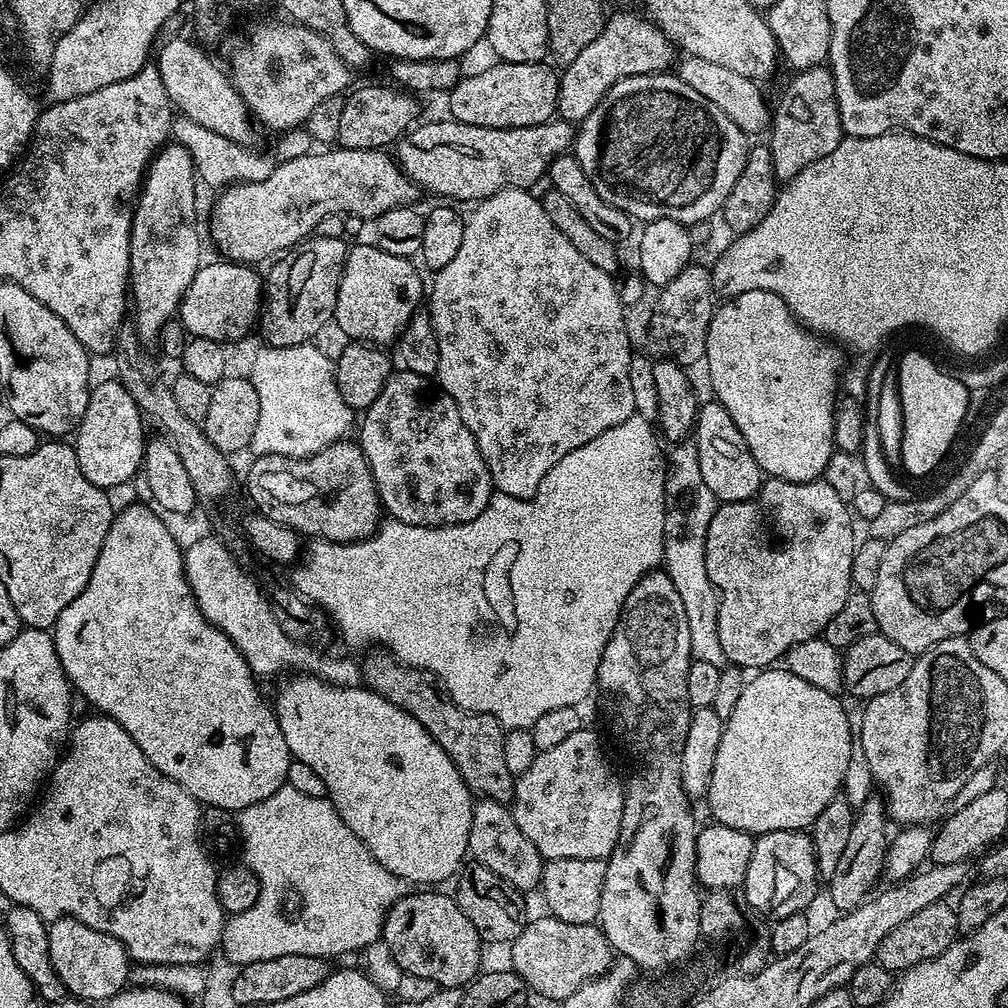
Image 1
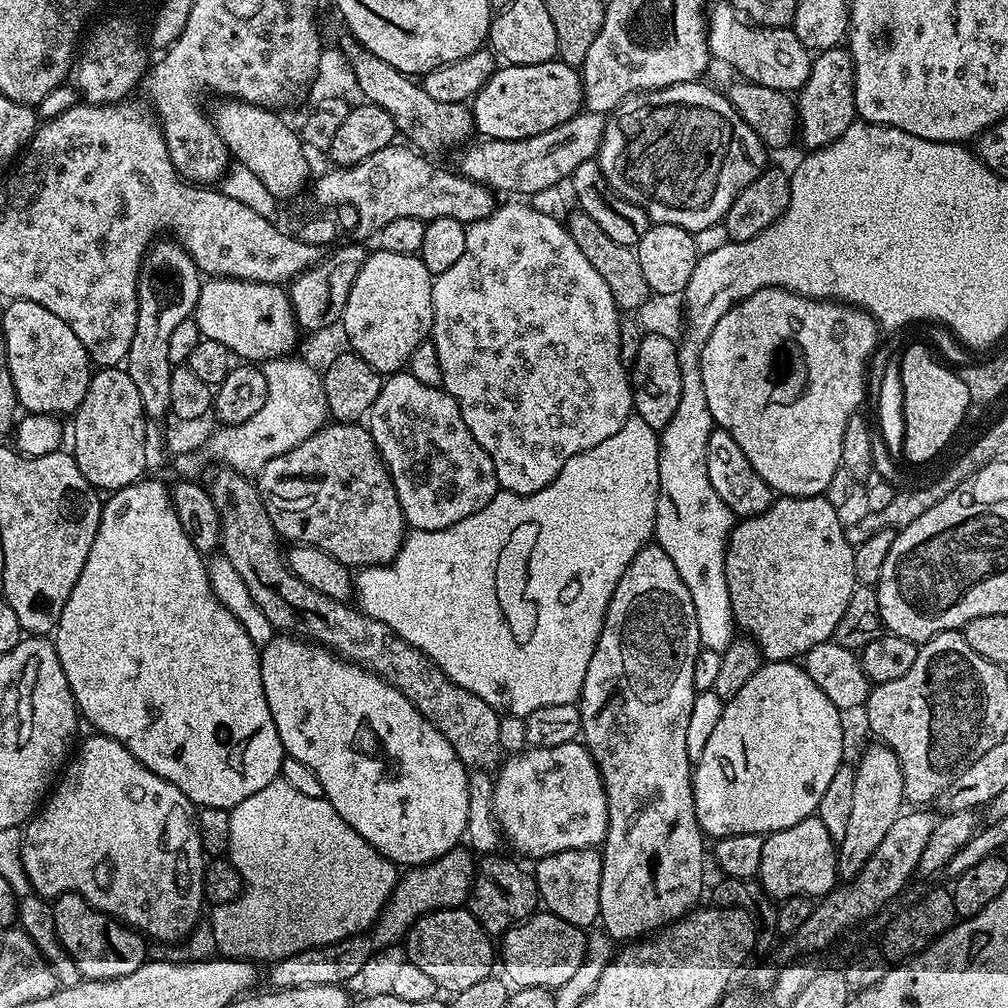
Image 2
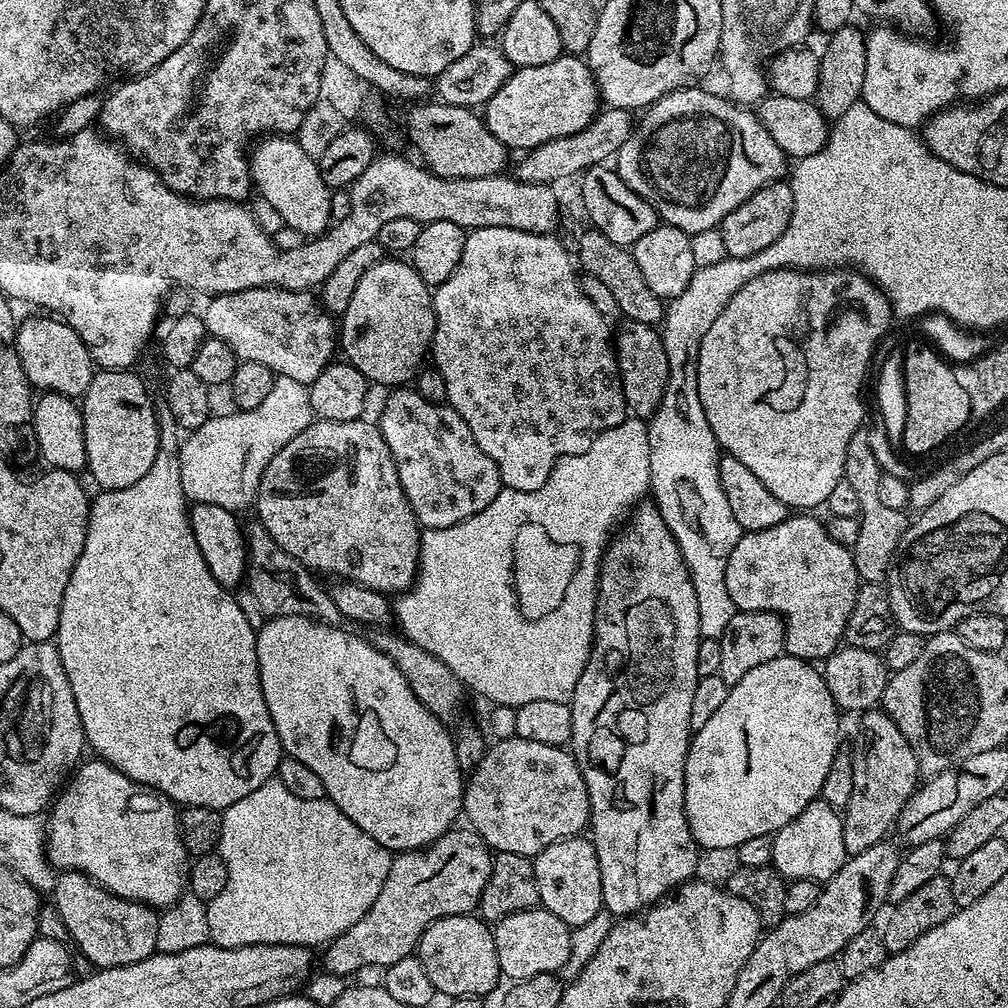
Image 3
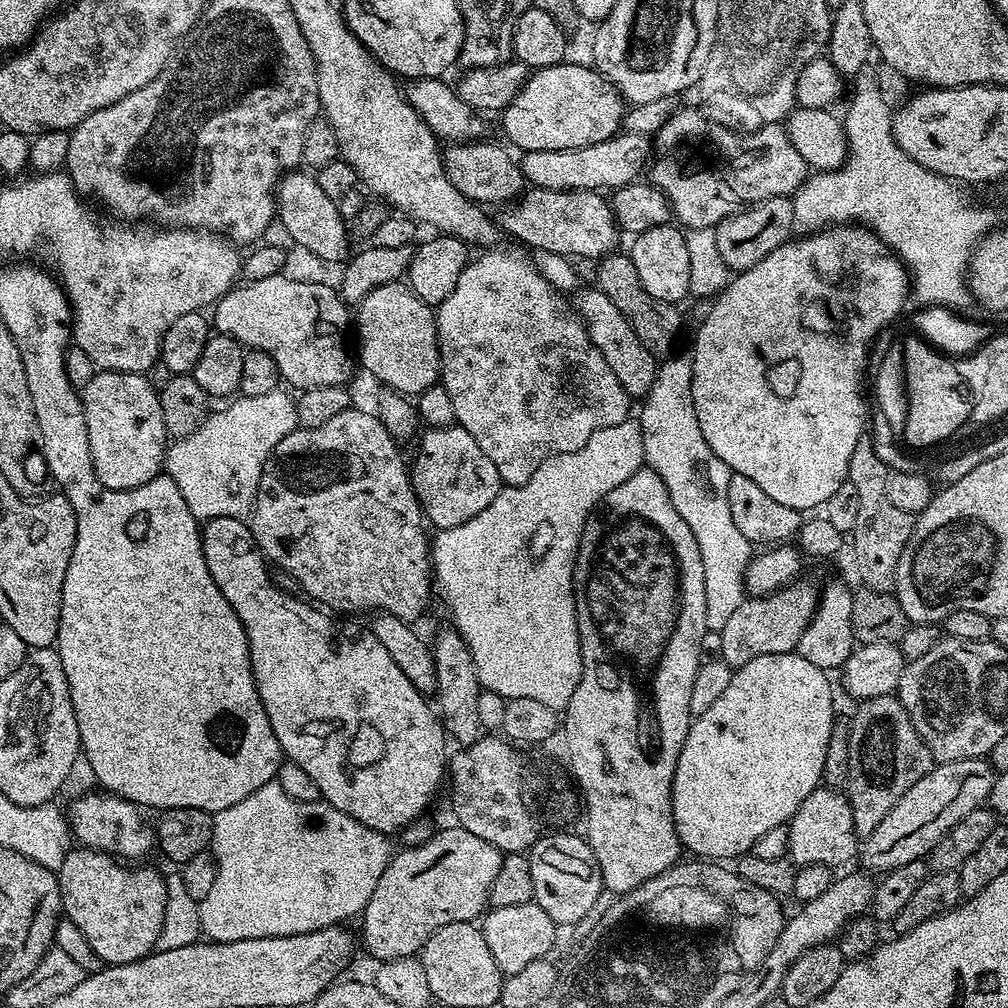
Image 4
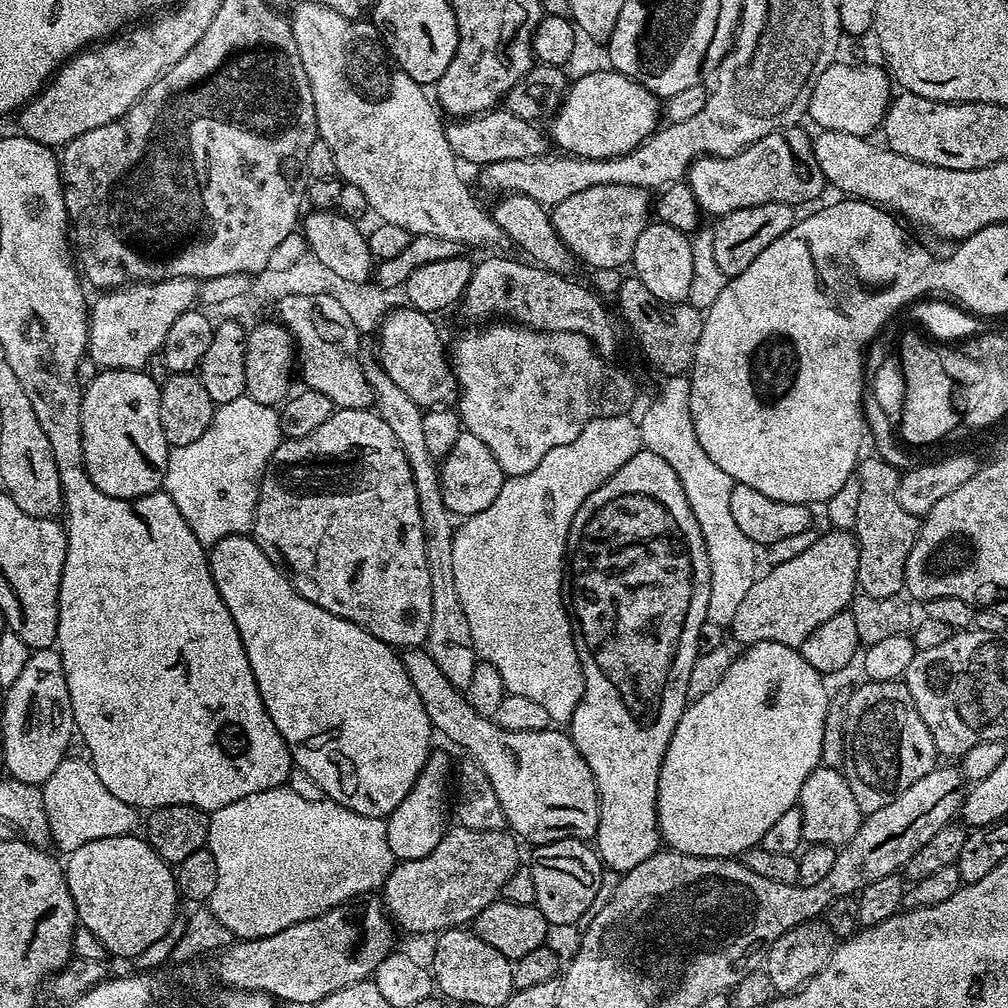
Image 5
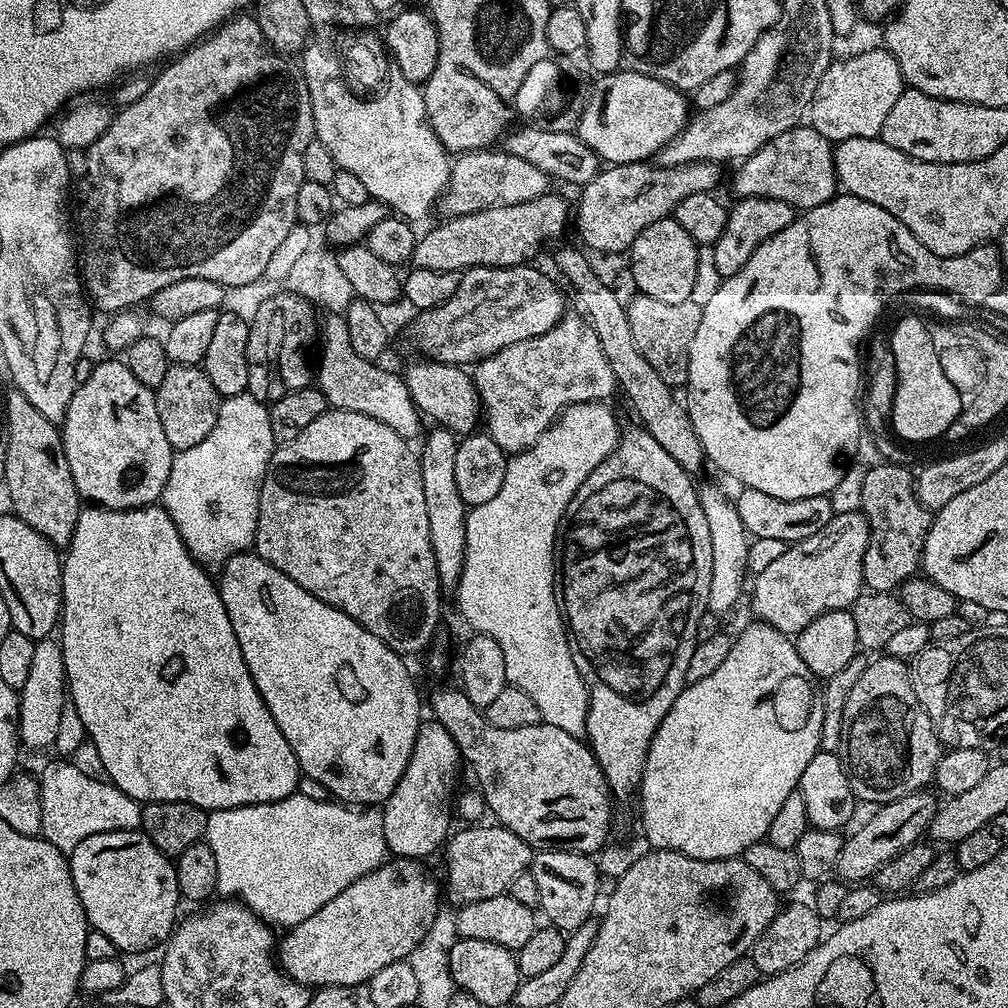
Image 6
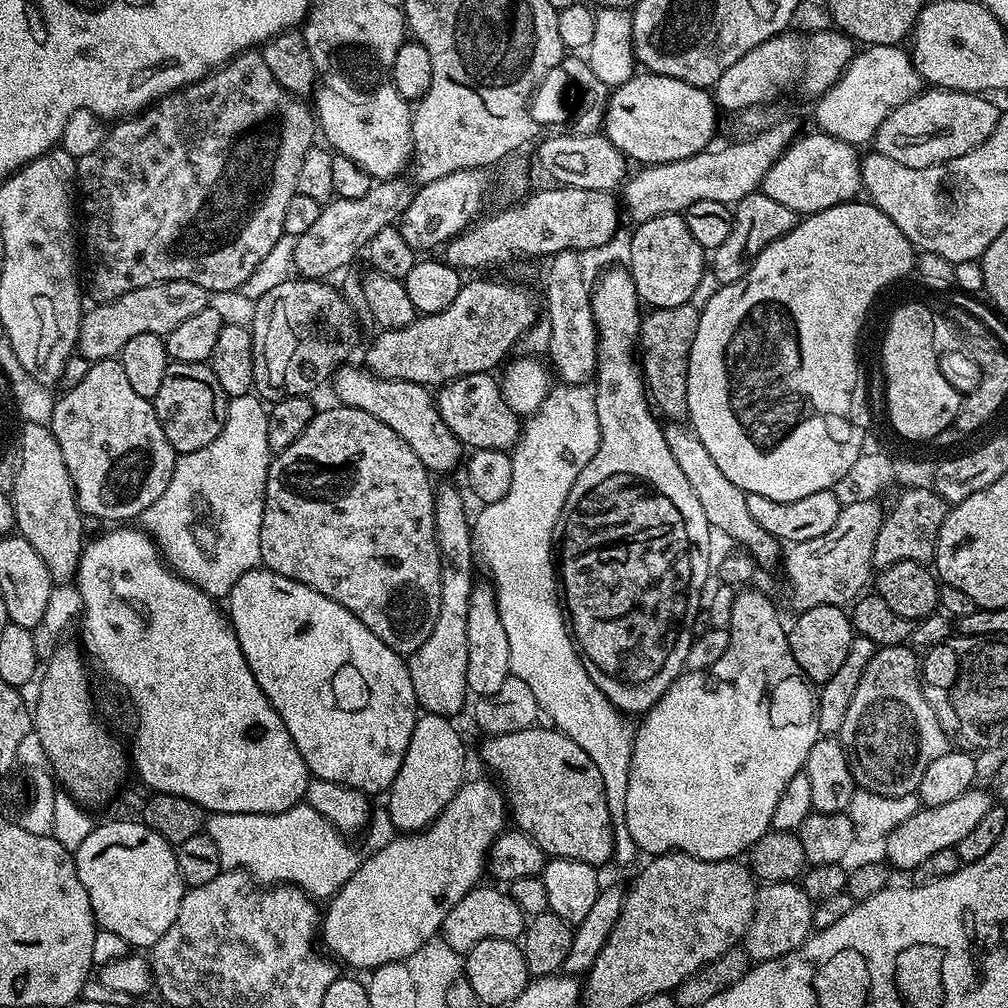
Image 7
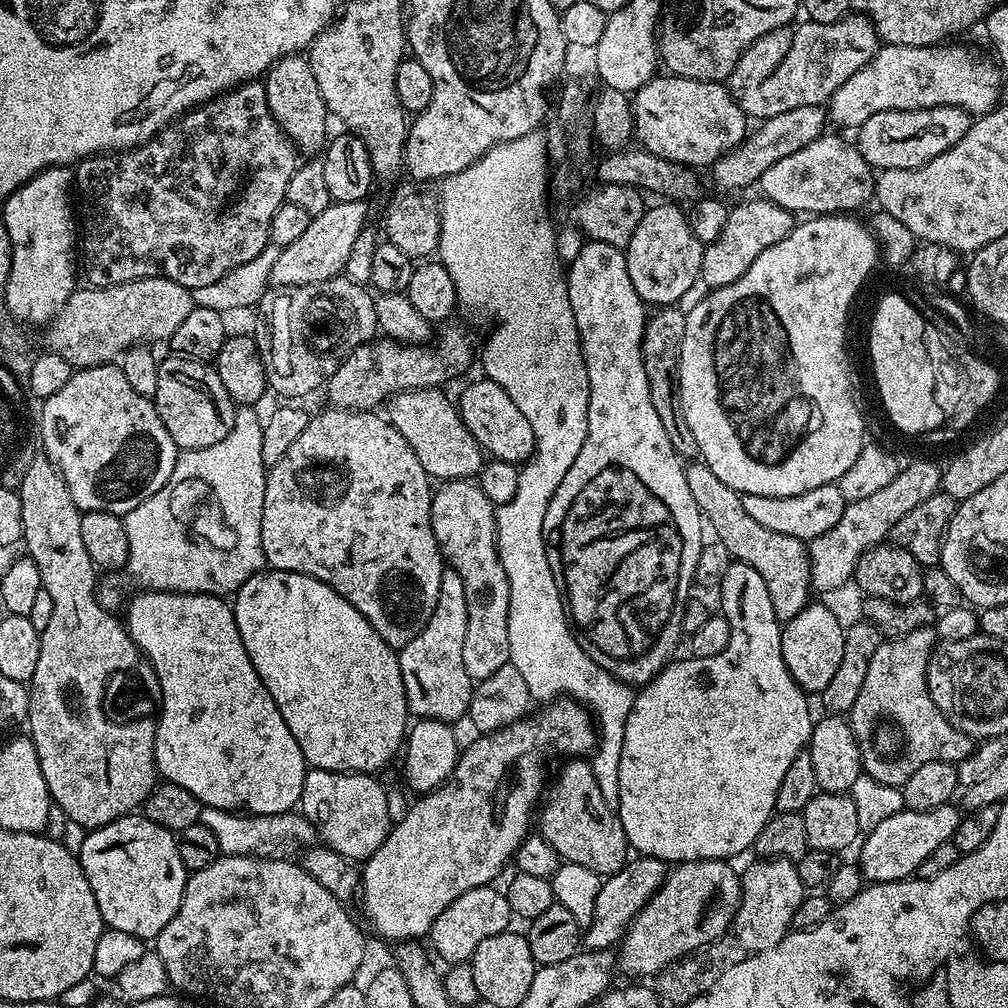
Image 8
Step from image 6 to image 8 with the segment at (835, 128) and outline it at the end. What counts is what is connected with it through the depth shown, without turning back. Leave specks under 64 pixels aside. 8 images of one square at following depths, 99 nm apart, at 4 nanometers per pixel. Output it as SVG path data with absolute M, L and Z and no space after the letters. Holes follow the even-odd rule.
M954 42L945 43L943 46L894 46L884 44L876 57L854 74L845 84L832 95L830 101L830 116L844 128L859 129L874 114L889 112L890 110L922 110L936 106L954 106L969 112L973 117L979 118L986 112L1001 103L1000 91L1004 88L1005 77L1002 75L997 61L974 60L966 50L954 45Z

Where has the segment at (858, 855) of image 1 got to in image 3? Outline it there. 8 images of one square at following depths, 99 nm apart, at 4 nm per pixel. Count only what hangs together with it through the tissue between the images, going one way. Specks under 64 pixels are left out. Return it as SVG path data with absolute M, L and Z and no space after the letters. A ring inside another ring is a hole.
M869 710L861 715L858 734L850 740L850 751L854 762L854 791L850 794L850 802L842 810L844 818L842 838L846 838L849 856L857 856L870 850L870 846L881 843L887 837L884 835L893 831L901 810L917 789L922 773L910 742L906 742L902 730L898 730L898 726L894 726L892 719L882 710Z

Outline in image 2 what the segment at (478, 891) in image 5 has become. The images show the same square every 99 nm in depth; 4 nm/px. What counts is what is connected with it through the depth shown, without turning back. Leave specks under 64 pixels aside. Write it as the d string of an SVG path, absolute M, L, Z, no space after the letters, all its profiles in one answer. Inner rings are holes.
M457 846L432 863L412 866L405 872L408 873L405 876L403 873L397 879L392 897L381 910L380 917L376 919L366 938L360 934L349 936L348 939L328 944L325 948L302 950L298 954L275 961L269 967L272 968L268 972L268 980L272 983L269 985L276 990L302 986L347 985L347 980L354 979L363 970L364 963L372 952L372 944L376 948L388 948L399 940L401 943L407 937L408 929L419 916L425 916L428 912L437 912L439 908L459 908L467 901L468 892L472 888L474 856L471 851Z

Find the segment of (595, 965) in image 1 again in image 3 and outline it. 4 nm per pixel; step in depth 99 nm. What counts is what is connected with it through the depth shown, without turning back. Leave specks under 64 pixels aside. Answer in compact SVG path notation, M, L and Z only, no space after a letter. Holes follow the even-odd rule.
M542 906L510 914L494 924L494 946L498 950L500 974L507 979L509 976L512 982L529 980L534 974L559 973L566 958L570 958L571 945L572 929L562 922L562 918L550 914L550 910Z

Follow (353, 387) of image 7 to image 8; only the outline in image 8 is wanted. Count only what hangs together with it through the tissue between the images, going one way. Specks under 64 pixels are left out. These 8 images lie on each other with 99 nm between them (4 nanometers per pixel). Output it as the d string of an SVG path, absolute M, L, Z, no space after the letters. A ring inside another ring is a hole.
M423 388L413 392L400 392L387 401L386 418L410 442L414 454L418 454L418 462L436 482L450 480L471 481L483 469L486 463L485 453L479 442L466 430L466 422L462 422L460 409L440 388Z

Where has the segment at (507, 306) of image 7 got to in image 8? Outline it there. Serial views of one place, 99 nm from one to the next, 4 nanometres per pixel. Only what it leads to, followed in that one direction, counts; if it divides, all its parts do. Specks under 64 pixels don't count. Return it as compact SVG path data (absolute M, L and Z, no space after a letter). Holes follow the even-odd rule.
M448 328L441 334L440 341L438 340L439 336L435 343L428 347L419 344L400 344L397 340L387 338L373 338L368 343L358 346L342 361L338 366L338 370L334 370L334 374L328 380L326 385L326 391L328 391L327 403L338 408L350 408L357 412L376 410L379 409L380 403L381 407L400 392L413 392L423 388L440 388L444 386L447 380L462 375L471 366L472 359L475 356L477 359L478 344L472 341L471 334L464 328Z

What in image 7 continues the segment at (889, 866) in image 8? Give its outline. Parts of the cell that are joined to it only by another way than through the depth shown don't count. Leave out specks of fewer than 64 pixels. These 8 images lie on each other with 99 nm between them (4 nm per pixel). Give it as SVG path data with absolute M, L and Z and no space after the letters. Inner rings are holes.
M973 786L966 790L966 794L962 794L962 798L954 798L954 802L945 802L942 806L921 806L912 817L907 818L906 822L902 822L883 839L882 848L888 855L887 863L893 869L915 870L922 862L926 862L926 858L930 858L930 854L938 854L938 850L955 848L958 842L962 842L962 838L966 838L968 831L985 816L986 810L994 806L993 793L987 787L980 787L984 786Z

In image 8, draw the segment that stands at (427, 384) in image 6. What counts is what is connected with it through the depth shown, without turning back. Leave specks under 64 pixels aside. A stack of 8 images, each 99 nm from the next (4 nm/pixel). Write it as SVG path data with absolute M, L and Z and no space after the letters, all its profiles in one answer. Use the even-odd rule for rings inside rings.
M479 378L473 384L468 384L458 396L458 407L462 422L466 422L466 430L474 434L474 438L479 442L481 449L491 459L501 460L517 466L523 465L532 459L536 450L536 439L534 430L530 430L530 422L526 422L526 417L518 406L514 406L514 398L498 386L498 382L487 378Z

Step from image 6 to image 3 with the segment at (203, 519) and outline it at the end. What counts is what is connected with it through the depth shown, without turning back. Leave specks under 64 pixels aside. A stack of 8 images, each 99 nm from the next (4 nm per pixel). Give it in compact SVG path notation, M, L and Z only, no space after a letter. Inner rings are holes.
M277 376L270 394L254 410L232 410L229 416L213 415L205 427L191 429L180 445L182 490L187 499L192 504L222 506L237 514L243 513L243 508L251 509L270 458L290 438L298 438L313 419L307 387L285 376Z

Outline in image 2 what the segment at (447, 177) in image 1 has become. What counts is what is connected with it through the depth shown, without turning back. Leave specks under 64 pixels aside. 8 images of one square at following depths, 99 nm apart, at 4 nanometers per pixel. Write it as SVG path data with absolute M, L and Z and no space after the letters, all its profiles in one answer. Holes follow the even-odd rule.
M581 110L574 118L562 122L562 126L554 126L554 130L546 130L542 134L534 134L521 140L477 139L469 143L459 153L459 175L467 180L485 184L493 193L521 192L521 197L532 198L535 192L544 192L555 184L569 179L578 166L587 160L596 160L600 151L600 143L604 140L603 112Z

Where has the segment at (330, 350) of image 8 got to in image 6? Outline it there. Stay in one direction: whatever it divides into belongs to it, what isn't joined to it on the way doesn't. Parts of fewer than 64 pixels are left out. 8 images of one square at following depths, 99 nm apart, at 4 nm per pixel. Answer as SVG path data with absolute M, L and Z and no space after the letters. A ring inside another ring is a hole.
M287 290L277 291L253 311L248 329L250 338L246 346L246 358L250 366L249 394L263 404L271 406L286 394L299 388L309 387L308 360L300 349L308 339L318 332L318 316L312 313L313 305Z

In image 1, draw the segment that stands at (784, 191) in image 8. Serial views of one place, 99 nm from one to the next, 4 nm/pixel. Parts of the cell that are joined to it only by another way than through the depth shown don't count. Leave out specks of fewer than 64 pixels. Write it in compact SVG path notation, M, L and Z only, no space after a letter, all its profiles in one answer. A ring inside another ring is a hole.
M655 72L654 74L622 78L605 94L602 102L598 102L598 106L594 106L594 110L590 110L588 117L579 121L574 132L574 155L582 166L586 178L590 178L594 190L598 190L598 194L602 194L602 198L606 198L606 202L618 206L618 210L631 216L633 221L647 222L658 218L670 218L679 224L690 225L699 220L712 220L715 217L715 212L717 215L723 209L726 194L730 194L734 182L738 182L738 174L742 174L742 166L746 166L750 147L748 140L749 137L744 131L738 126L734 126L734 122L730 122L730 118L726 118L726 114L722 114L722 110L718 110L718 106L714 106L714 102L709 102L706 98L702 98L702 94L697 94L693 88L686 86L686 82L682 82L679 75Z

